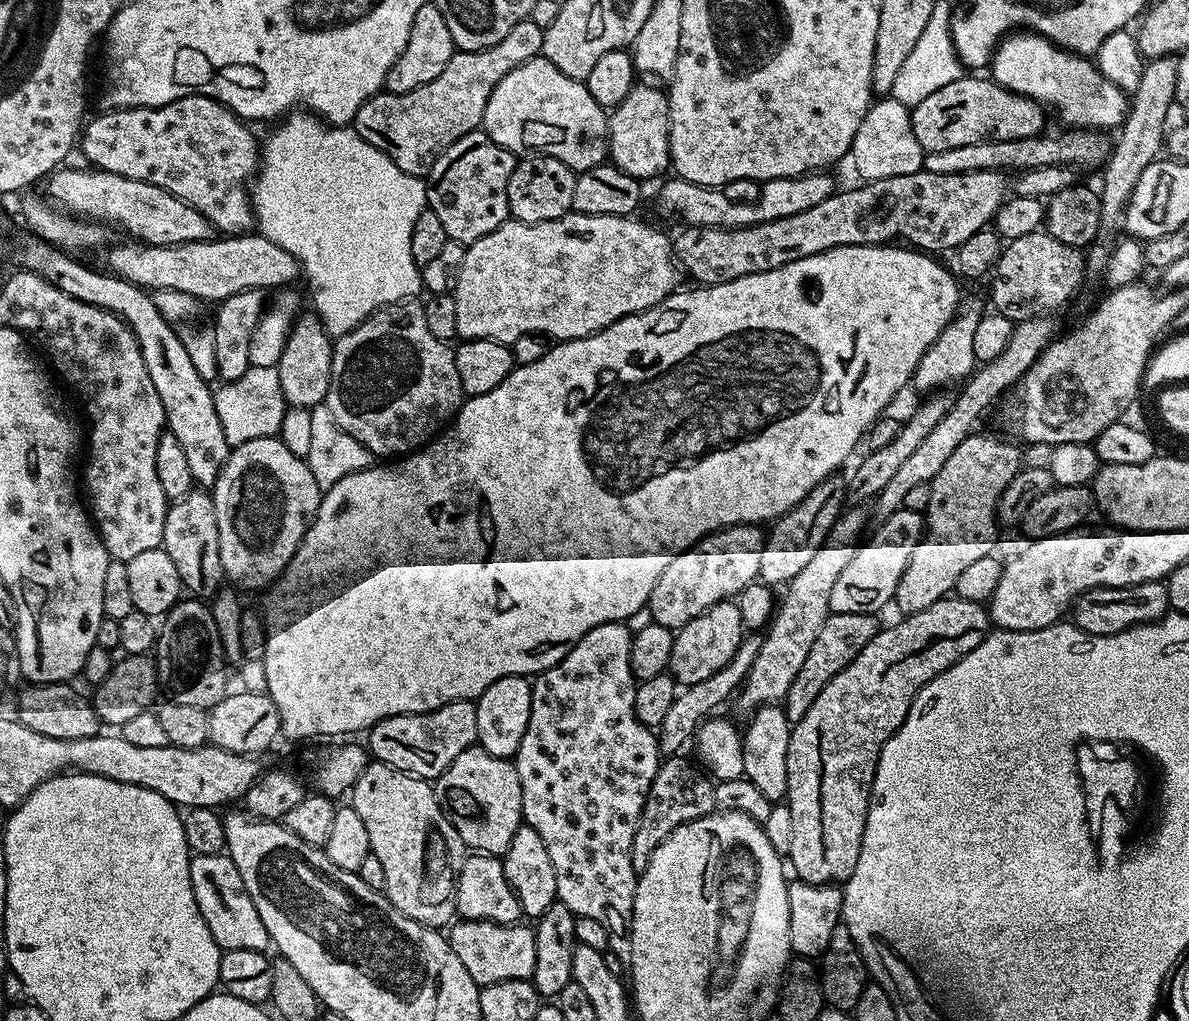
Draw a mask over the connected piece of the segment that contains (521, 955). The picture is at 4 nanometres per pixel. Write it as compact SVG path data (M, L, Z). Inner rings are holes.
M489 920L455 921L448 933L448 941L454 954L462 961L480 987L496 981L531 979L535 961L535 931L528 925L507 925L492 923Z

